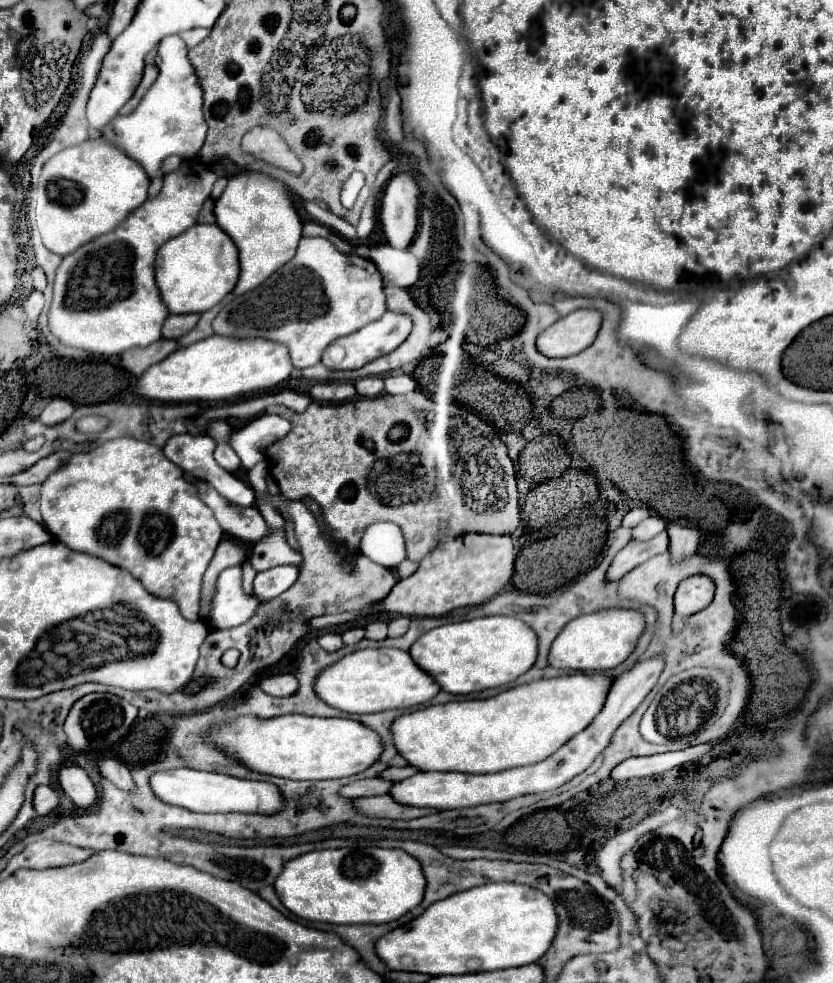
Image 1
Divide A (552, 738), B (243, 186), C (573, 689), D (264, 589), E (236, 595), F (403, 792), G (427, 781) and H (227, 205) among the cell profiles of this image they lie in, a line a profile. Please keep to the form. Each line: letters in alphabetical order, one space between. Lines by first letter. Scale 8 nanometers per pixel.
A C
B H
D
E
F G

